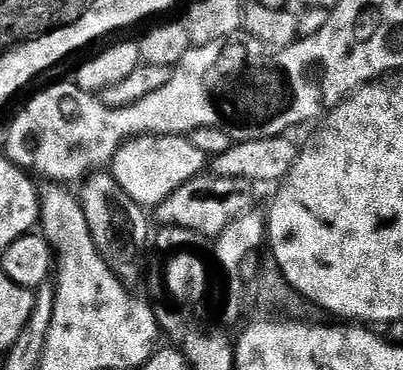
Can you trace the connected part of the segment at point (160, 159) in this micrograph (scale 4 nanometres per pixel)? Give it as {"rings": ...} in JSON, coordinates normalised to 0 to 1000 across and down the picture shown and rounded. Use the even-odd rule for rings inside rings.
{"rings":[[[337,365],[333,376],[313,376],[295,389],[290,414],[275,427],[270,443],[273,481],[288,505],[305,514],[330,546],[345,551],[357,565],[382,565],[395,549],[429,522],[449,500],[459,500],[471,484],[486,481],[509,451],[509,424],[499,403],[489,403],[474,389],[471,373],[454,365]]]}

